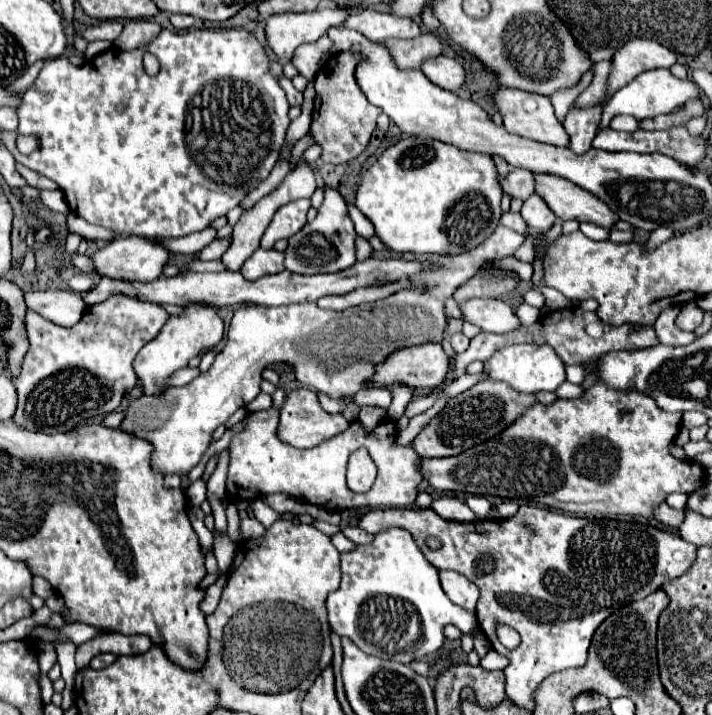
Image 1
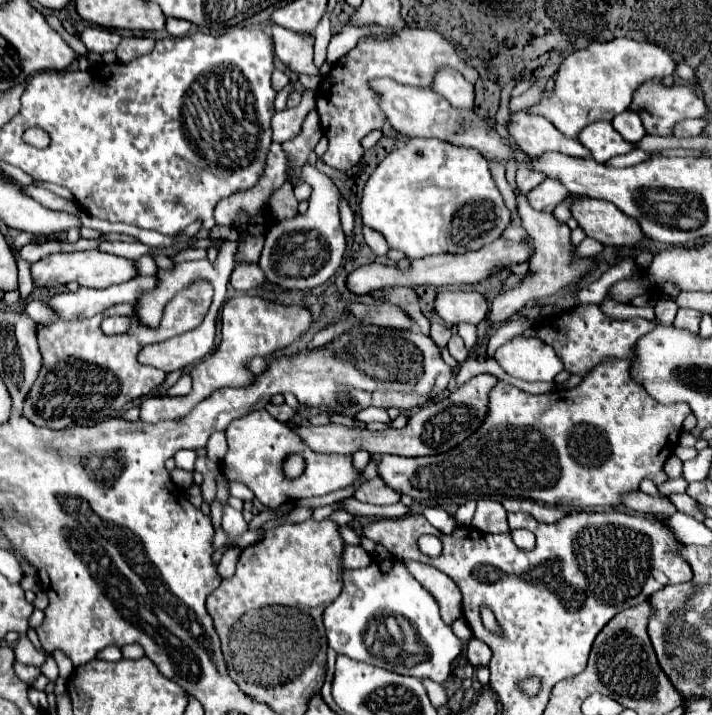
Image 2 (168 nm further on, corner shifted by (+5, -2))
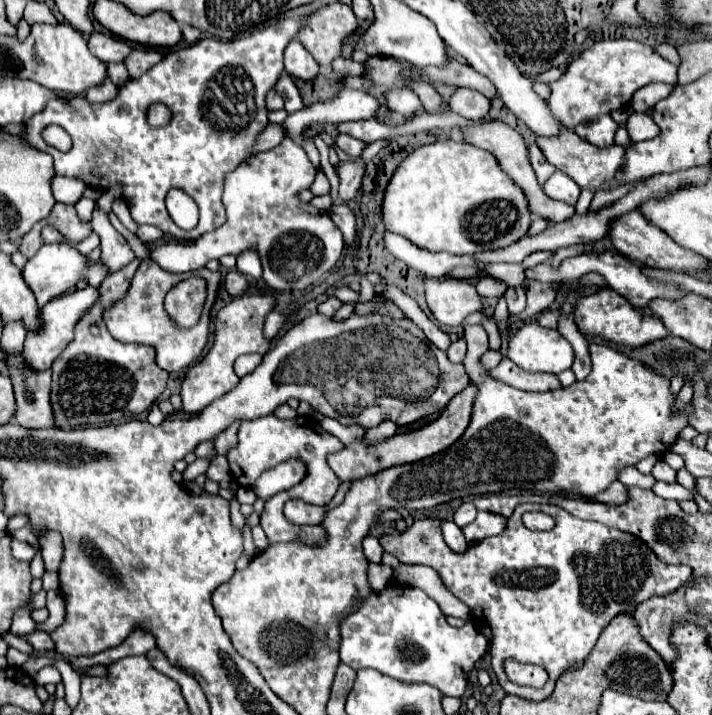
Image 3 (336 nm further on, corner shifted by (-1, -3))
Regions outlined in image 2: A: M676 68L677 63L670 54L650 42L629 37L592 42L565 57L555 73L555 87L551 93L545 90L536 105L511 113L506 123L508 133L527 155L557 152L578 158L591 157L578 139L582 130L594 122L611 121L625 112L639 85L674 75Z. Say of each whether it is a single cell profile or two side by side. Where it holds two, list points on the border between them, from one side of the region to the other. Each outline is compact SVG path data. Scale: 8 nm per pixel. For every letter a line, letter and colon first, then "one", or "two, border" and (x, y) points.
A: two, border (529, 110), (544, 115), (567, 137), (577, 139)

